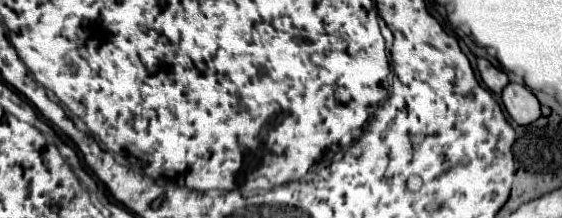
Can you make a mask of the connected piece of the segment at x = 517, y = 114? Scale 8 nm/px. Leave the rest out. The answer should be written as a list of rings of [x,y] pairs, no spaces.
[[[510,83],[504,87],[502,103],[518,125],[528,125],[542,115],[538,99],[532,95],[528,87],[518,85],[518,83]]]

